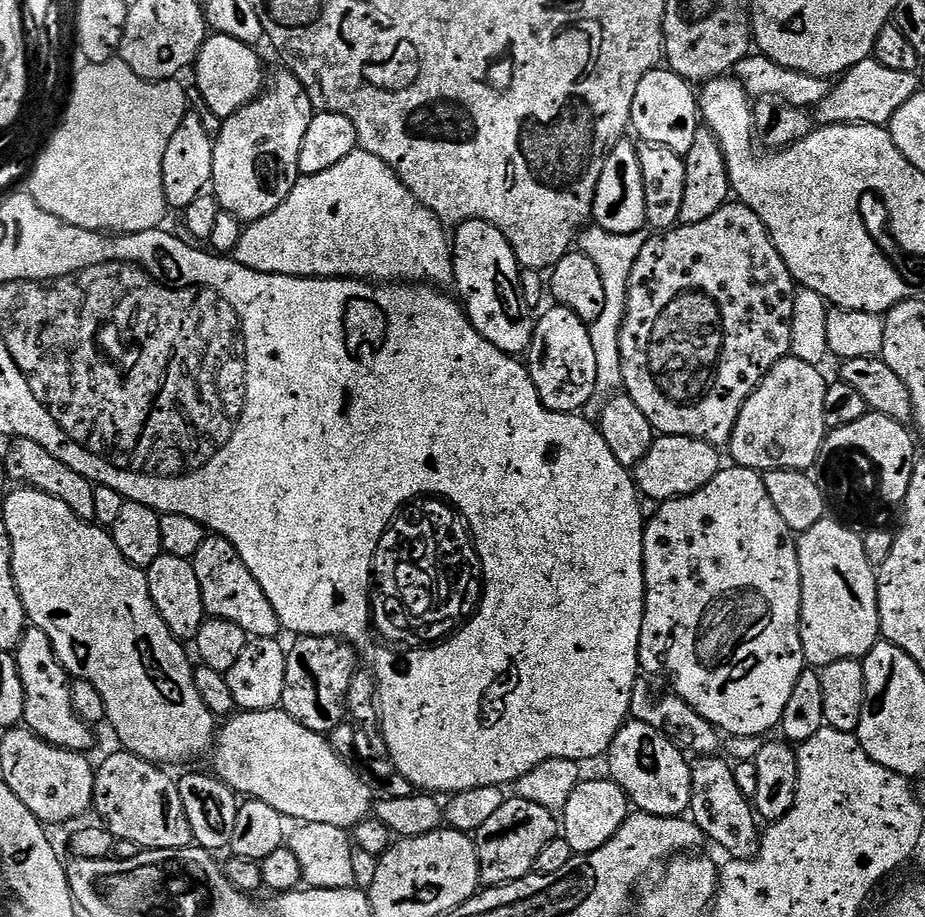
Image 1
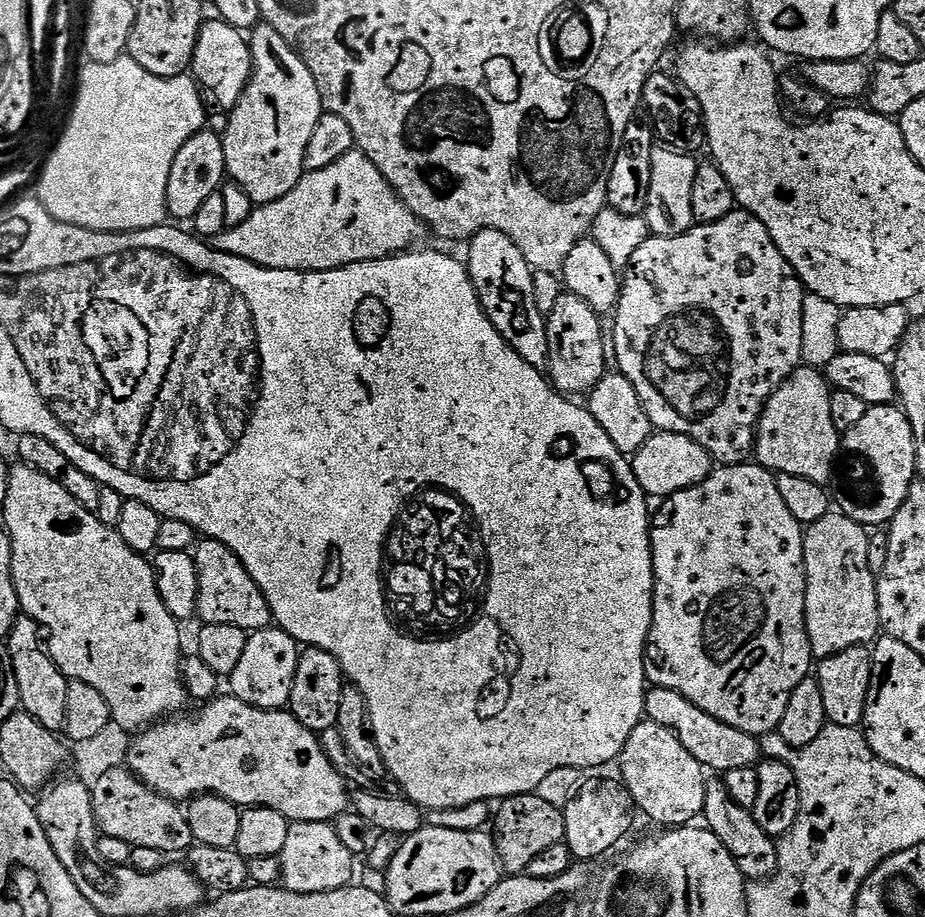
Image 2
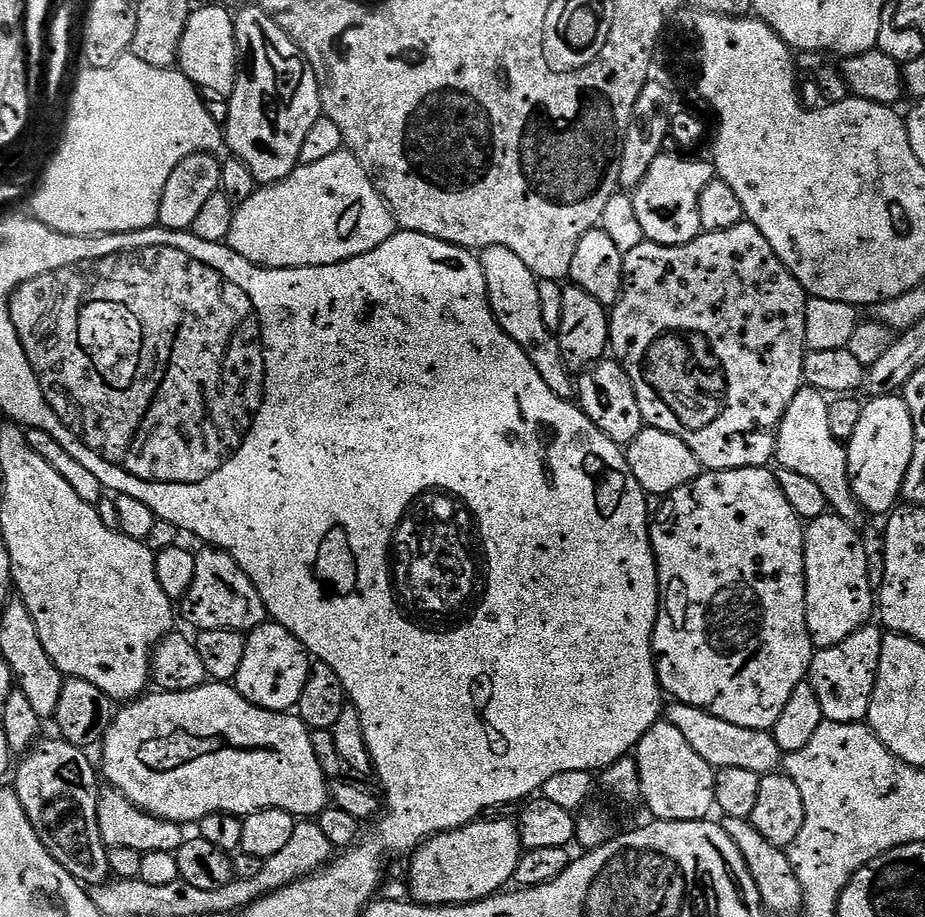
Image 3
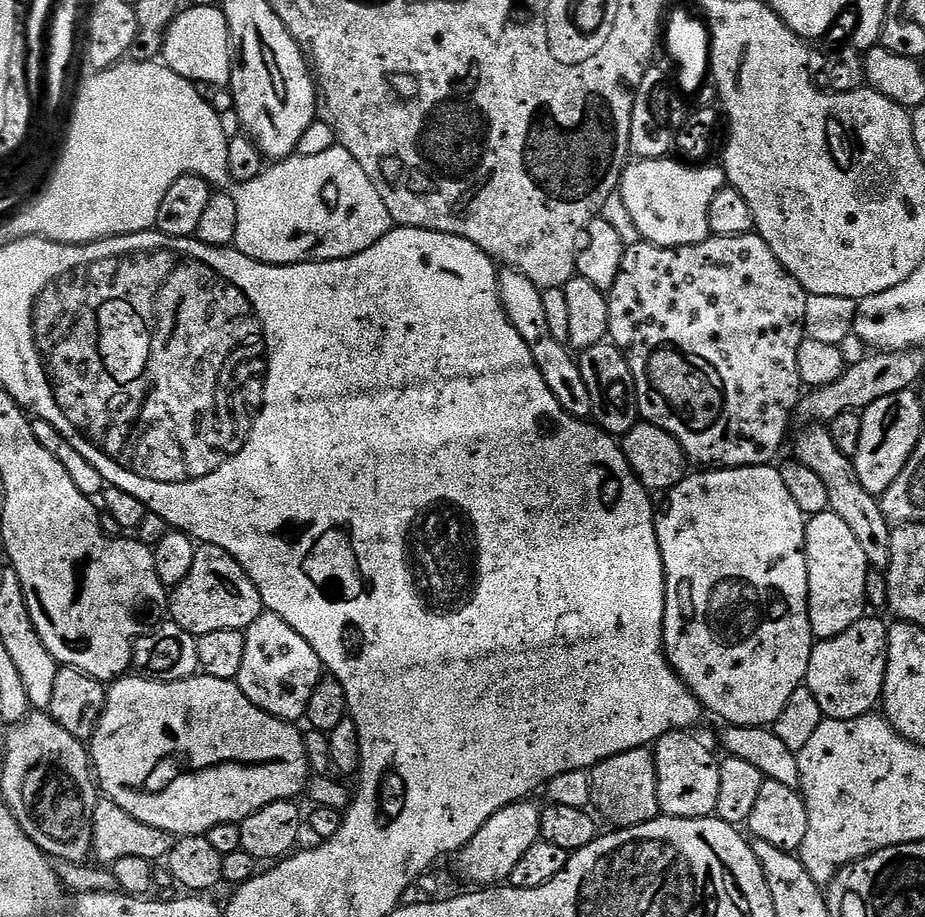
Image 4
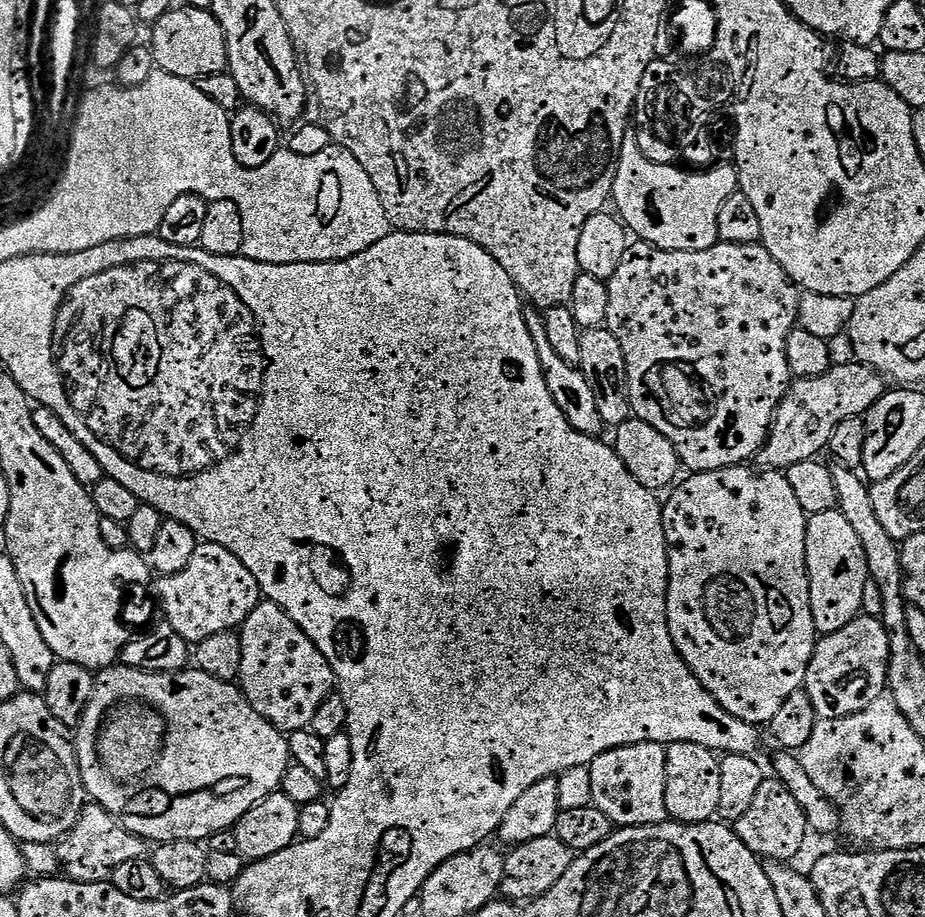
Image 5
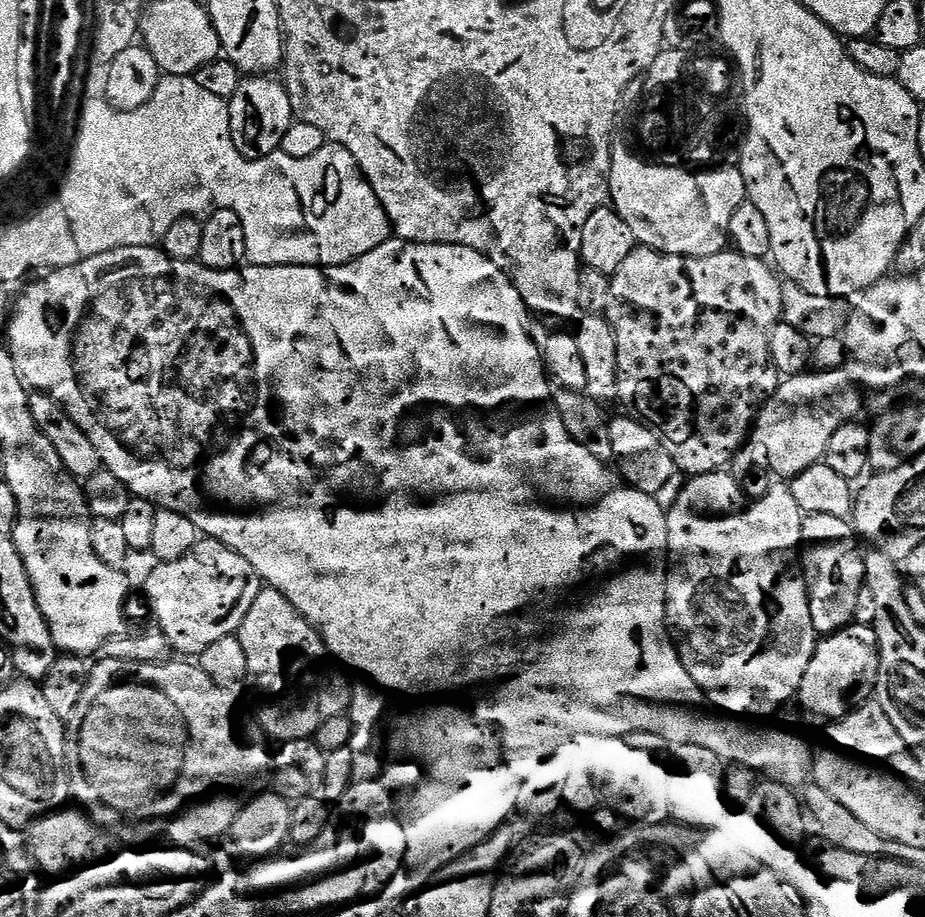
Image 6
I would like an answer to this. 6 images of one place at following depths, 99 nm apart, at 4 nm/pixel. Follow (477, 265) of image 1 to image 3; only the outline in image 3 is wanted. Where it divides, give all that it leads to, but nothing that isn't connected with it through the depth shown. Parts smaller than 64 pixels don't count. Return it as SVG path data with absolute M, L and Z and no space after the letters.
M490 246L483 249L478 256L482 270L486 276L488 300L492 303L492 310L496 313L496 321L502 330L534 362L534 370L542 374L546 386L558 398L572 400L574 396L574 376L568 363L564 360L564 351L560 348L559 339L548 329L546 322L542 322L542 302L538 302L538 286L540 280L526 266L514 250L506 250L506 246Z

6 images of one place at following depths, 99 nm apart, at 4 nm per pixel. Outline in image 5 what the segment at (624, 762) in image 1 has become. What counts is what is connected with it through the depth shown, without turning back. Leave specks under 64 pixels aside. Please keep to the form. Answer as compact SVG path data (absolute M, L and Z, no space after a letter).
M694 742L667 745L665 802L669 817L681 824L706 824L719 813L722 774L717 753Z

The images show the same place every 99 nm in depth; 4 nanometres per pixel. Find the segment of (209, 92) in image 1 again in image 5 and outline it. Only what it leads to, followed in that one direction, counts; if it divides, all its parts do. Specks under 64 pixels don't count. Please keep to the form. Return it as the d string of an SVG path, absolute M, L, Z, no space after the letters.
M177 6L155 21L150 47L155 67L183 80L198 81L228 67L228 51L222 26L207 8Z

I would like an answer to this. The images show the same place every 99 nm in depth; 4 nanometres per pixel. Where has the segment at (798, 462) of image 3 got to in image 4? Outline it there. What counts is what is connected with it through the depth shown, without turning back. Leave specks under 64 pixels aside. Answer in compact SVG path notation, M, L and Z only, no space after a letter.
M808 426L804 433L796 440L795 459L802 466L810 466L818 478L822 478L822 483L826 485L826 494L830 510L854 530L854 538L858 538L858 543L862 546L862 551L866 553L869 565L876 570L887 569L890 562L890 542L892 541L893 525L884 517L884 511L880 508L880 502L862 487L862 482L858 482L858 474L853 461L834 446L834 438L830 438L827 427Z

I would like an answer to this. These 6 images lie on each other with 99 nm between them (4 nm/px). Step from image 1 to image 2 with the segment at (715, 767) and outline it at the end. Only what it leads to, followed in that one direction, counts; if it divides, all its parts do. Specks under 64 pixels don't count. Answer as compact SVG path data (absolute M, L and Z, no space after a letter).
M712 779L706 783L703 823L716 835L718 842L722 842L722 846L726 846L726 850L730 850L730 858L734 858L734 862L738 862L738 870L742 870L745 881L767 880L776 870L777 841L765 834L762 826L758 826L758 822L753 818L749 809L738 806L730 798L730 794L726 794L723 779Z

